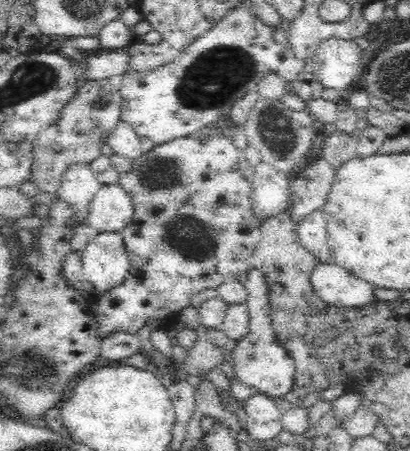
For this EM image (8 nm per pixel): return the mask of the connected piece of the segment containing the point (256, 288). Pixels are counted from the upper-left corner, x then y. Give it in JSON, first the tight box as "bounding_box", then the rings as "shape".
{"bounding_box":[232,269,296,398],"shape":[[[252,269],[248,272],[245,283],[248,291],[247,308],[250,315],[249,334],[238,341],[232,354],[232,364],[239,382],[256,388],[260,394],[270,398],[281,398],[291,392],[296,380],[294,359],[286,348],[279,344],[279,339],[272,328],[269,289],[262,273]]]}

